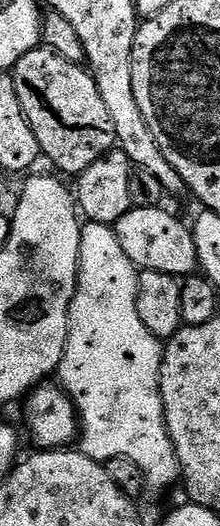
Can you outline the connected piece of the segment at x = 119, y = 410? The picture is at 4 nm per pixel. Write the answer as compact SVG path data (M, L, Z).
M90 221L82 224L79 232L79 280L71 299L67 344L57 372L57 383L67 392L79 415L78 450L104 465L113 457L129 457L129 461L140 467L150 490L167 491L174 483L176 486L180 482L179 458L167 432L159 388L164 344L145 329L141 313L137 313L139 273L133 261L125 257L125 249L121 249L121 241L117 241L112 224Z

